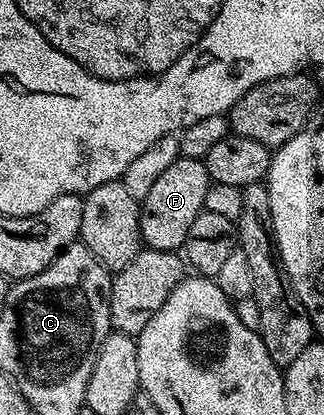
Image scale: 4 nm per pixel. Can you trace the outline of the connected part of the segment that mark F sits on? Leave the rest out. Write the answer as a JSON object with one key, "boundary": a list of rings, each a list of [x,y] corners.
{"boundary":[[[185,159],[174,161],[153,188],[140,203],[140,237],[145,248],[153,251],[179,252],[186,241],[186,233],[190,233],[190,225],[194,225],[194,217],[204,210],[206,193],[210,186],[208,170],[203,159]]]}

